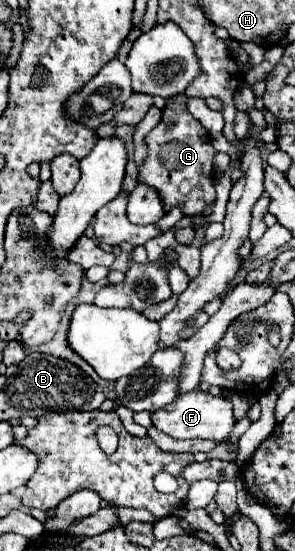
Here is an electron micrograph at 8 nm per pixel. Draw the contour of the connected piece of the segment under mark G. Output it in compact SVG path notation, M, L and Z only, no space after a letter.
M185 94L167 100L167 108L163 110L161 122L145 136L147 160L139 168L137 182L157 190L165 212L177 206L181 208L183 216L199 216L205 212L207 204L215 200L213 186L215 148L211 146L205 128L189 114L185 102L187 102Z

